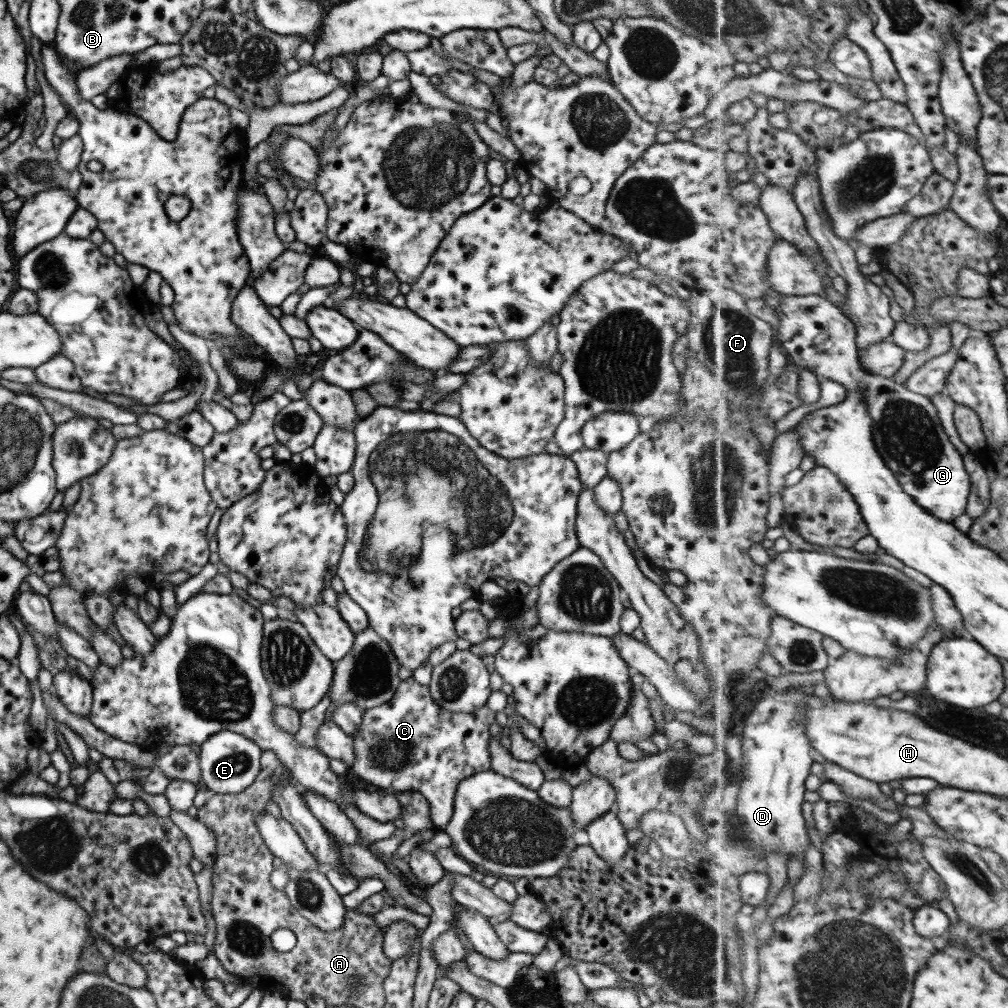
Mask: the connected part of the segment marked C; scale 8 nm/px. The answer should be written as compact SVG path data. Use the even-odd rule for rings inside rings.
M413 677L404 679L394 696L384 704L364 710L363 723L354 736L355 761L349 768L358 778L365 780L389 794L398 791L418 791L428 801L430 820L435 830L444 830L453 813L453 800L456 787L461 780L491 769L488 740L492 738L488 728L494 724L497 712L487 705L474 712L450 712L440 708L432 700L429 686L418 684Z

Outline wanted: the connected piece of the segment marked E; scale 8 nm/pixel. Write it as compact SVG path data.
M221 730L200 745L199 767L203 784L213 793L238 794L246 790L261 769L262 749L255 741L232 732Z

